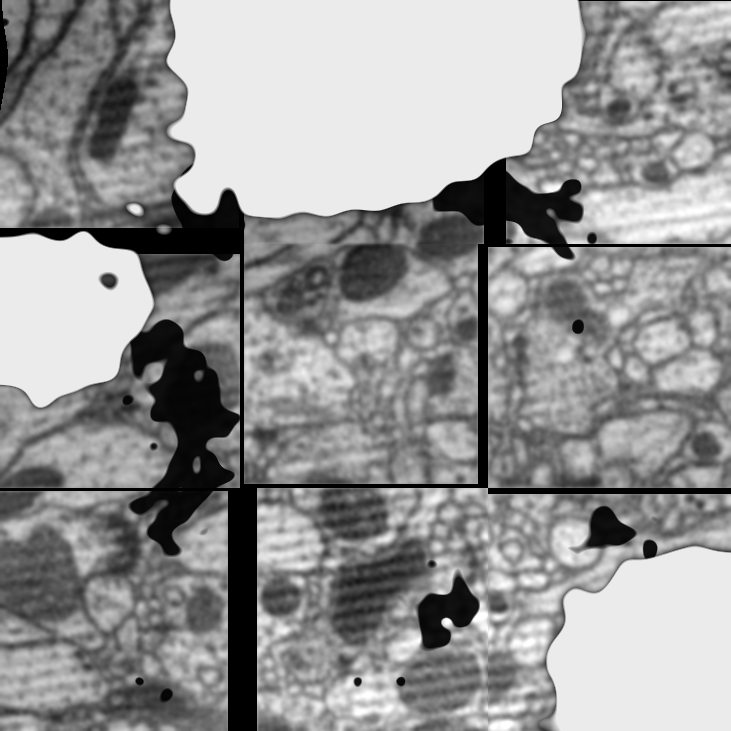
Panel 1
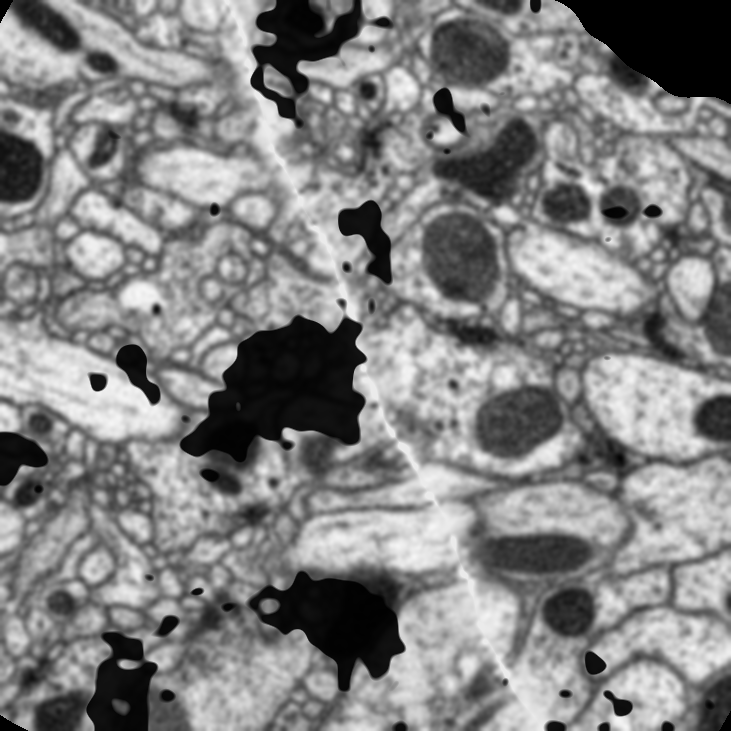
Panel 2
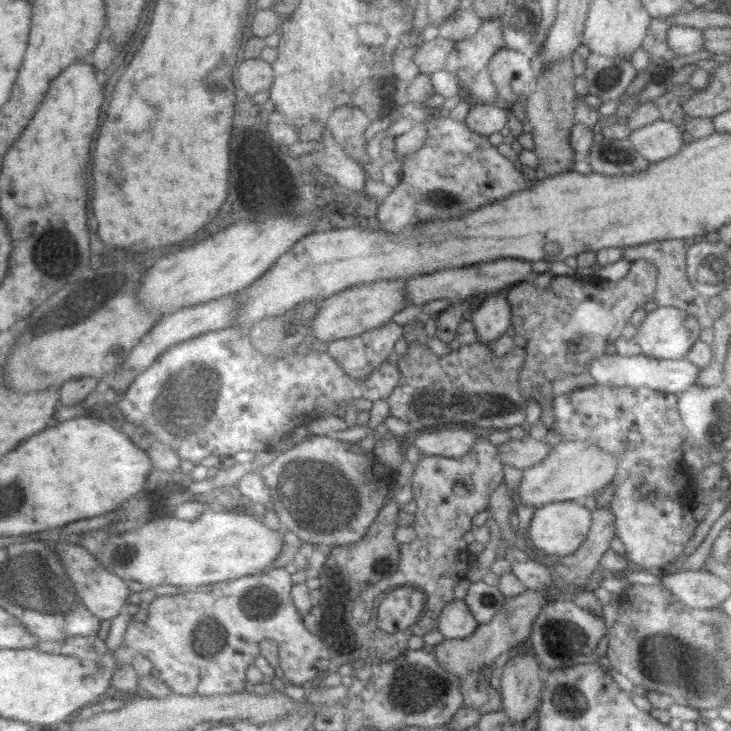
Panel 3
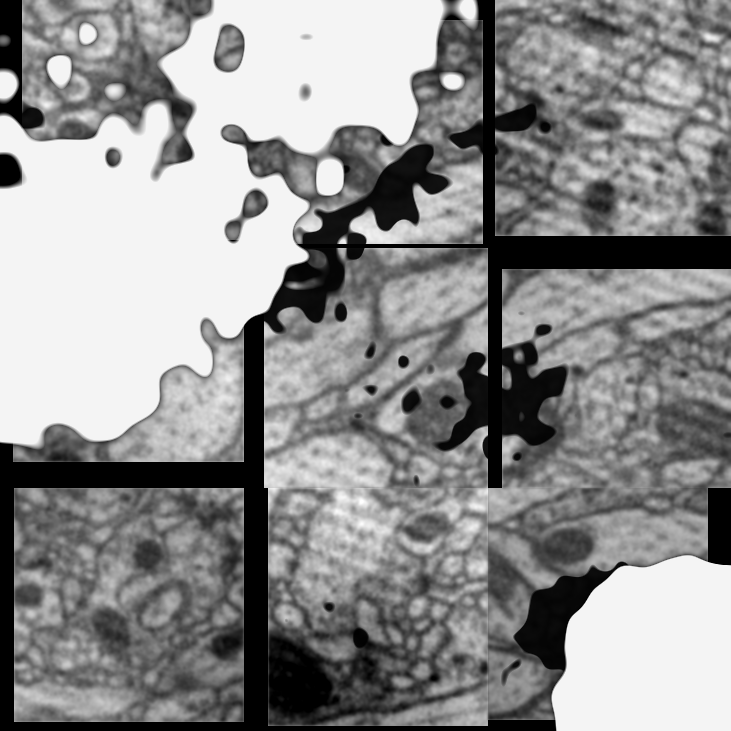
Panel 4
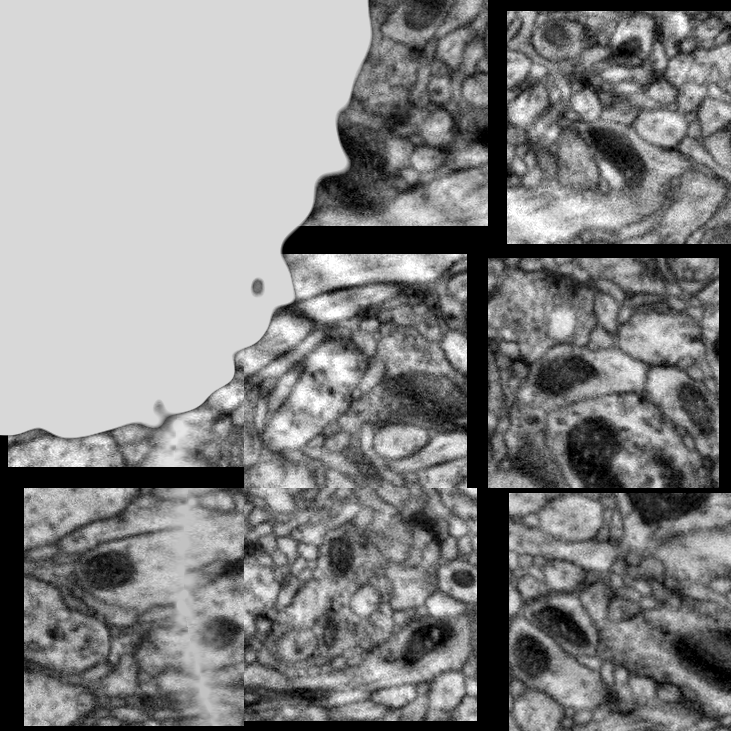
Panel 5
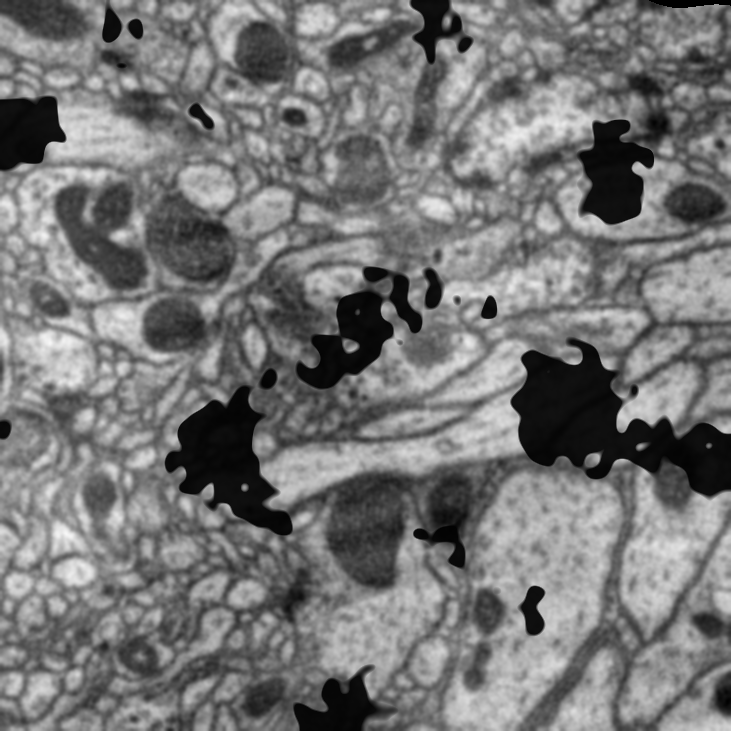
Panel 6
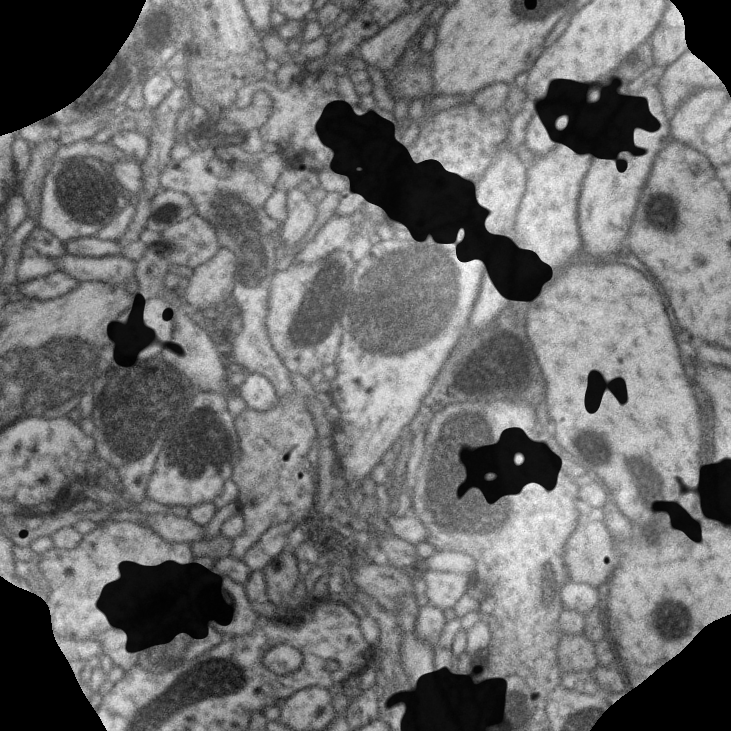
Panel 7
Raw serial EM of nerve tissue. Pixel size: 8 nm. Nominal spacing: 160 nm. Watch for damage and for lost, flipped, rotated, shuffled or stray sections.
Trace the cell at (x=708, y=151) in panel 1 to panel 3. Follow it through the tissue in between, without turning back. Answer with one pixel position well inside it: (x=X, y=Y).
(x=658, y=140)

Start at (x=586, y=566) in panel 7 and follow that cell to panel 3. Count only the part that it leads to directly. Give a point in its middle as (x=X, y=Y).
(x=254, y=75)

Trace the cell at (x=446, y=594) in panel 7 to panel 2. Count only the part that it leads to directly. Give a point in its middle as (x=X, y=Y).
(x=137, y=525)

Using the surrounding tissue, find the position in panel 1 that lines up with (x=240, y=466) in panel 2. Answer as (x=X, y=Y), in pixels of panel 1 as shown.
(x=429, y=238)

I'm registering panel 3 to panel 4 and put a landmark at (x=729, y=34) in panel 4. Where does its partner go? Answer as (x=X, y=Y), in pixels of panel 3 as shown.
(x=722, y=286)

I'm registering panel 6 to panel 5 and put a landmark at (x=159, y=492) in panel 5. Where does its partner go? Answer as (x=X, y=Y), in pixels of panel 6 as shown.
(x=612, y=278)

